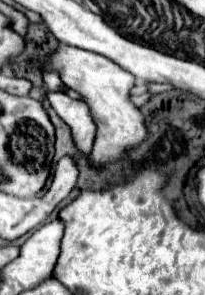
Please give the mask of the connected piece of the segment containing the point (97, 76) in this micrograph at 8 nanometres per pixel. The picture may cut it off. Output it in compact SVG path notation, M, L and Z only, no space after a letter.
M59 43L55 51L37 55L33 61L39 63L43 71L45 69L59 71L61 81L69 89L77 91L83 97L83 101L91 107L97 123L97 137L91 151L93 165L115 161L117 155L123 155L129 147L135 147L137 143L141 143L141 139L145 139L147 129L143 123L143 115L135 105L129 103L129 89L135 85L135 79L129 71L125 71L123 67L119 67L117 63L109 61L103 55L77 49L71 45L63 45L63 43Z

